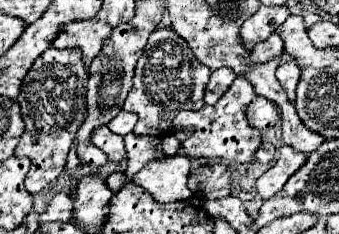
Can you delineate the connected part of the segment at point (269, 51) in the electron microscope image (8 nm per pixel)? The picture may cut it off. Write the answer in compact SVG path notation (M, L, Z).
M271 33L271 37L267 41L261 41L259 45L255 45L255 49L251 51L251 61L265 63L267 59L281 55L281 53L283 53L283 41L277 33Z

